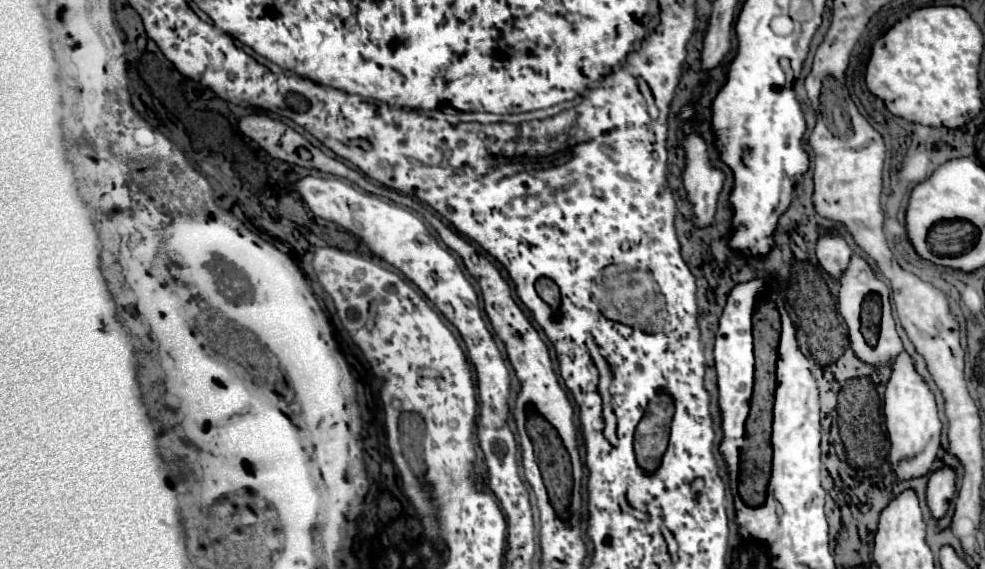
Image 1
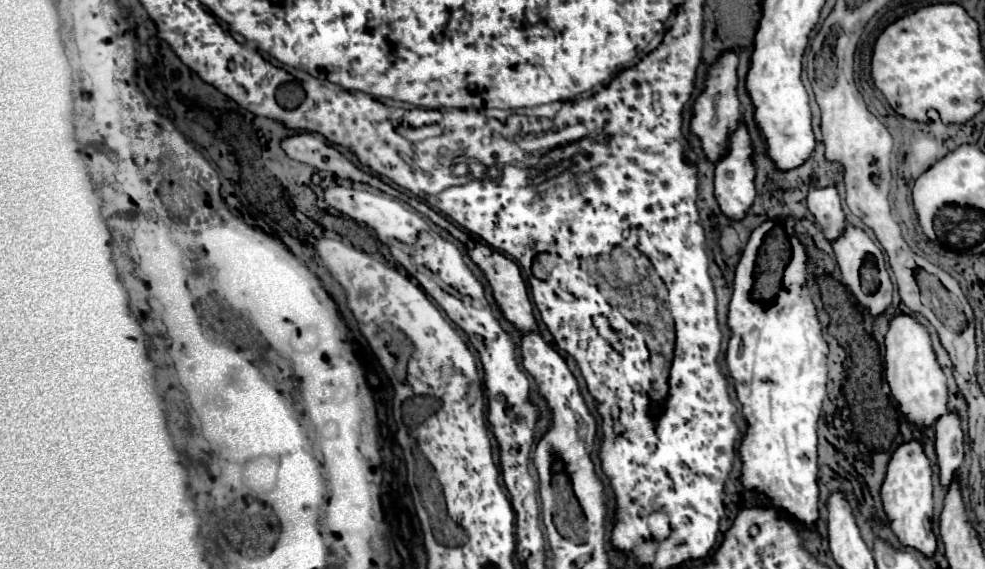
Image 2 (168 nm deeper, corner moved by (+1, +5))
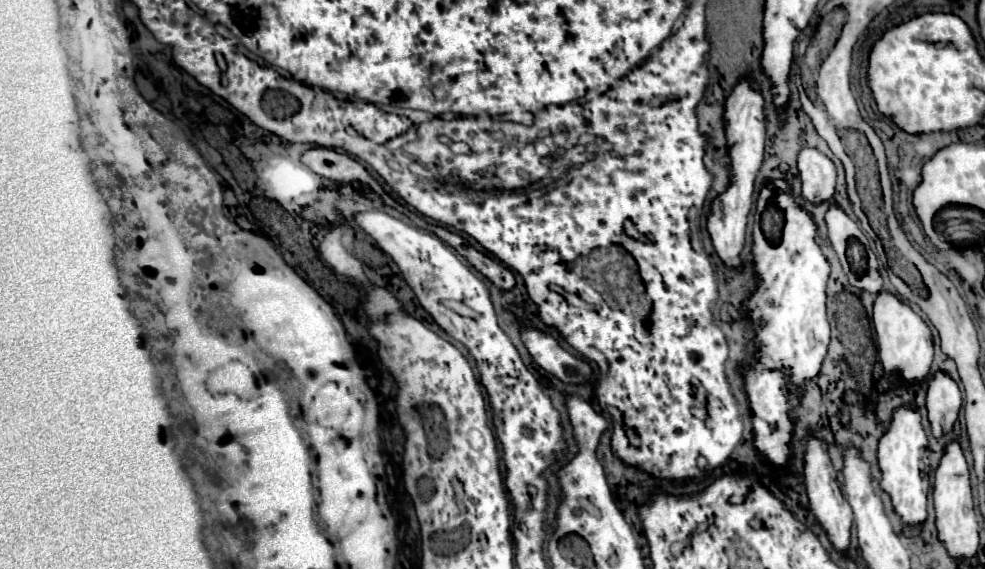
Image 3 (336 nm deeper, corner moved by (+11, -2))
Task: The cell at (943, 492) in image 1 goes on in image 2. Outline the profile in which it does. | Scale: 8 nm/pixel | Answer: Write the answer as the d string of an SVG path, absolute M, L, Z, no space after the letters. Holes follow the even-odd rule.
M948 413L942 415L936 421L936 457L938 457L938 477L940 477L940 485L948 487L962 461L964 461L964 447L962 447L962 429L960 429L960 421L956 415Z

